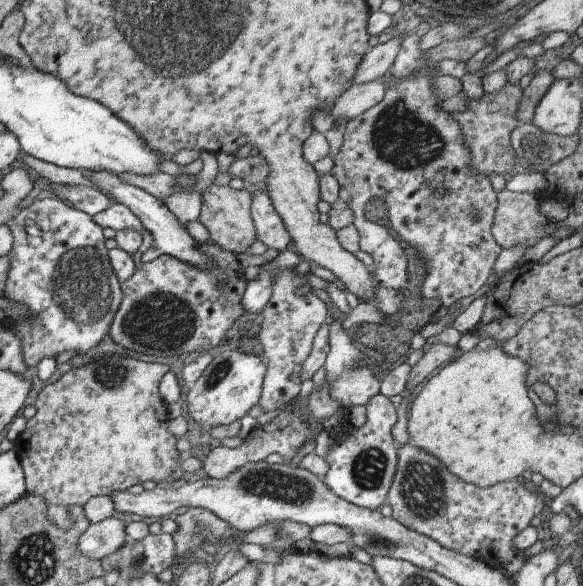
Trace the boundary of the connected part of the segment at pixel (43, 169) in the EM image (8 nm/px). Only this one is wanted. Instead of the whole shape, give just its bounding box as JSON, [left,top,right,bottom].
[18,151,122,204]

